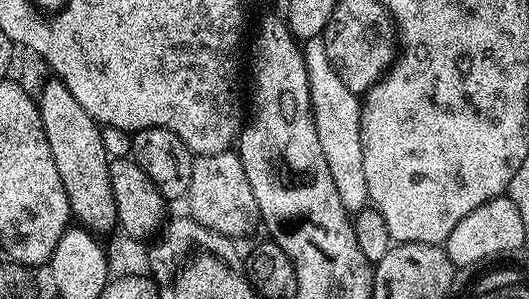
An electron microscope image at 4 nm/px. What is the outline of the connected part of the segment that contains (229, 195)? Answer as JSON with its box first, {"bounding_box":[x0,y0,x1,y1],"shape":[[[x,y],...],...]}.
{"bounding_box":[185,150,261,240],"shape":[[[234,150],[200,155],[195,159],[193,177],[185,196],[185,203],[191,206],[190,218],[217,233],[226,235],[228,239],[242,240],[242,235],[249,234],[261,223],[249,177],[245,177],[245,165],[241,165]]]}

